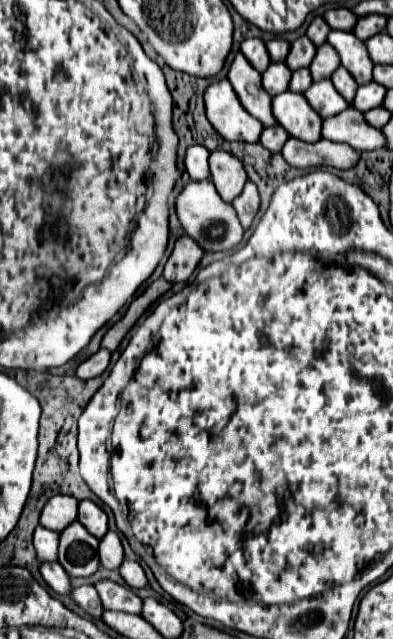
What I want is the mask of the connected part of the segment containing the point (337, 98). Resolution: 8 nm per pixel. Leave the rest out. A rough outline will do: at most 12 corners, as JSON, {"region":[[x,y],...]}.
{"region":[[330,80],[314,82],[306,92],[310,106],[330,118],[348,108]]}

